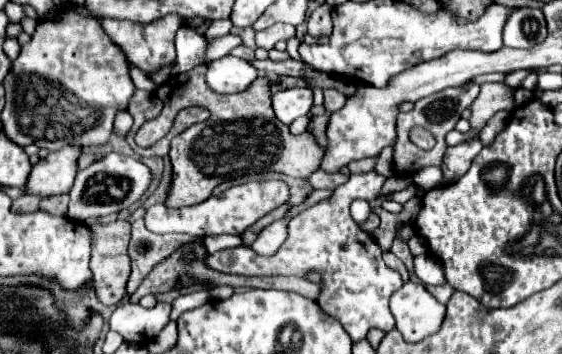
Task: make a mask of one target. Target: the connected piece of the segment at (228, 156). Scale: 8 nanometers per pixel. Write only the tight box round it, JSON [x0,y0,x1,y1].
[161,66,323,208]

